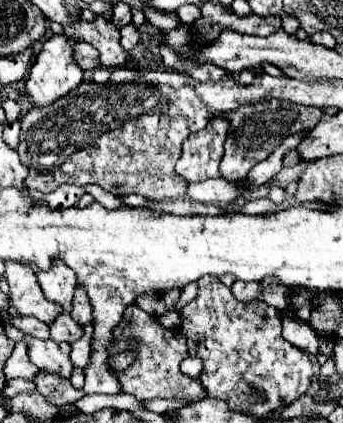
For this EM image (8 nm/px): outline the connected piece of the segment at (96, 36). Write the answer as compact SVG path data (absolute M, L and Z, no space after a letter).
M97 16L93 22L79 18L73 26L65 26L65 34L93 44L101 52L101 66L105 68L123 66L127 60L127 52L119 44L119 30L103 16Z

